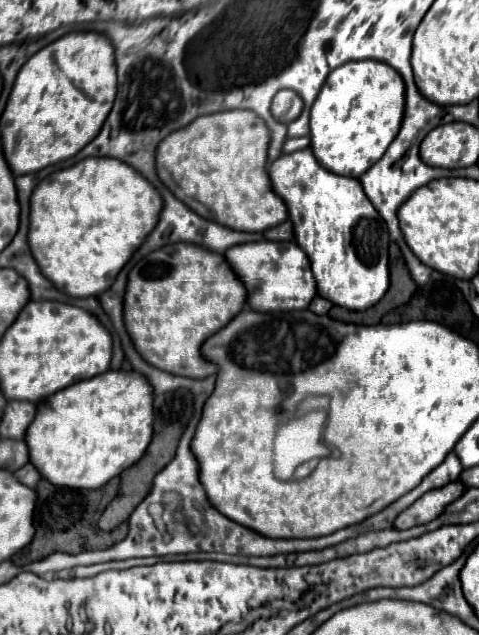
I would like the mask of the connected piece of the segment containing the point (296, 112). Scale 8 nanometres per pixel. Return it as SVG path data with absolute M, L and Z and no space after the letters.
M291 89L279 91L273 99L273 105L271 105L273 117L281 123L295 121L301 115L301 111L303 111L303 99Z

